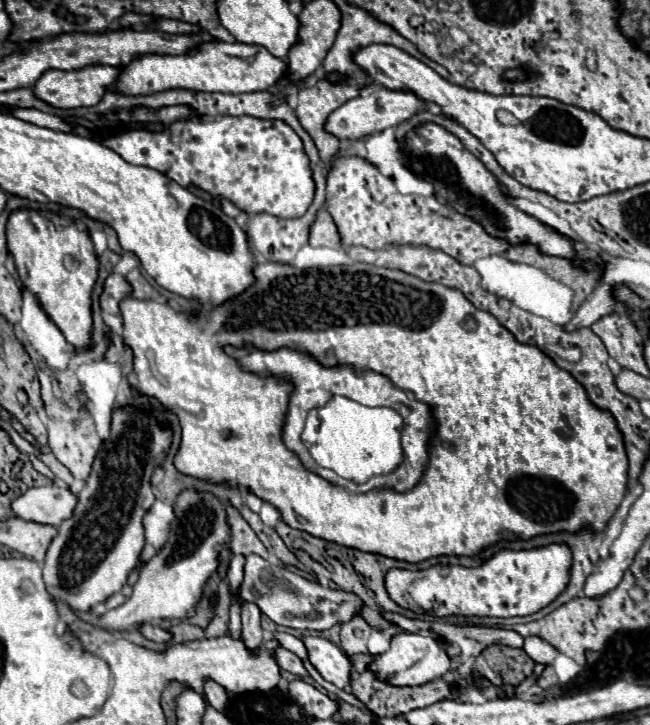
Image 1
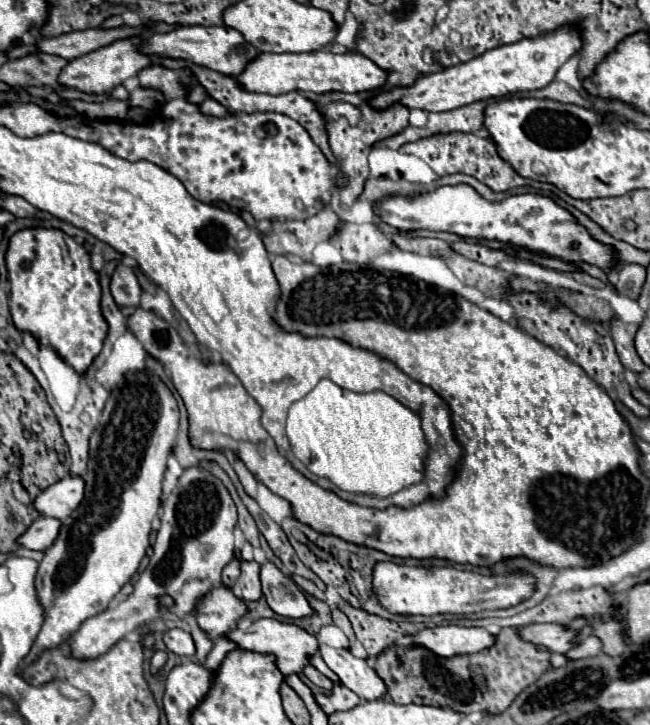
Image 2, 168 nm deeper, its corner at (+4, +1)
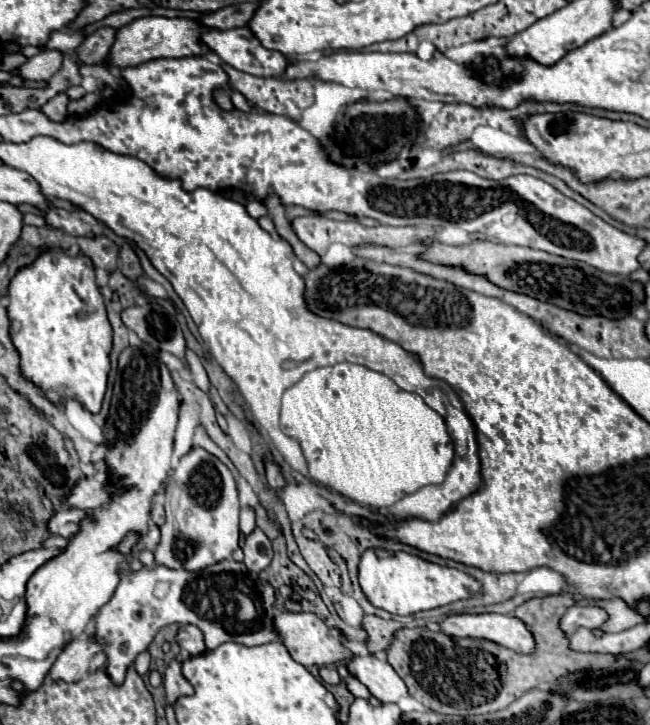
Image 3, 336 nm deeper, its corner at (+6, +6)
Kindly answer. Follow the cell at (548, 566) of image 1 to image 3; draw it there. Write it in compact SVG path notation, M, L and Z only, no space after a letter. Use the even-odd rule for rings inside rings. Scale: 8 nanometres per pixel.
M366 550L360 558L358 580L360 580L362 592L366 594L372 606L382 608L390 614L398 614L398 616L408 616L408 614L416 614L422 610L438 608L438 606L468 598L476 592L482 592L482 584L474 580L472 576L456 568L432 564L428 560L422 560L406 552Z

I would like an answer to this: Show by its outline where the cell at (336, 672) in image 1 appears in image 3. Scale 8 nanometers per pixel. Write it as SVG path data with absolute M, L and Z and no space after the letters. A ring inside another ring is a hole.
M354 656L348 660L348 670L372 692L380 702L398 702L408 696L408 688L404 680L396 674L396 670L376 656Z

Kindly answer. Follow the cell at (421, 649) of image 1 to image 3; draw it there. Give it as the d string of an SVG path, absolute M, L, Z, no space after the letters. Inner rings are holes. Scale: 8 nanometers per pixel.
M452 614L442 620L442 632L460 638L486 638L520 654L534 652L534 634L512 614Z

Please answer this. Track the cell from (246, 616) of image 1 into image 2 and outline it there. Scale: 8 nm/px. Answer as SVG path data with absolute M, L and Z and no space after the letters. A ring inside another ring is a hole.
M250 561L250 563L242 563L242 575L238 579L238 585L242 587L242 599L252 603L252 601L258 601L262 597L262 591L260 591L260 577L258 577L258 571L260 571L260 565L256 561Z

